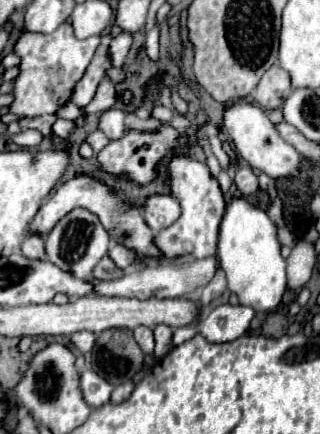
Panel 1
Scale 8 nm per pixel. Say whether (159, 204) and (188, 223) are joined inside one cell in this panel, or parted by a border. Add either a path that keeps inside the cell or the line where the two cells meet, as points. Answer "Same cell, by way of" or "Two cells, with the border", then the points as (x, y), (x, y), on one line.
Two cells, with the border (156, 234), (167, 229), (180, 218), (180, 204), (171, 194)

